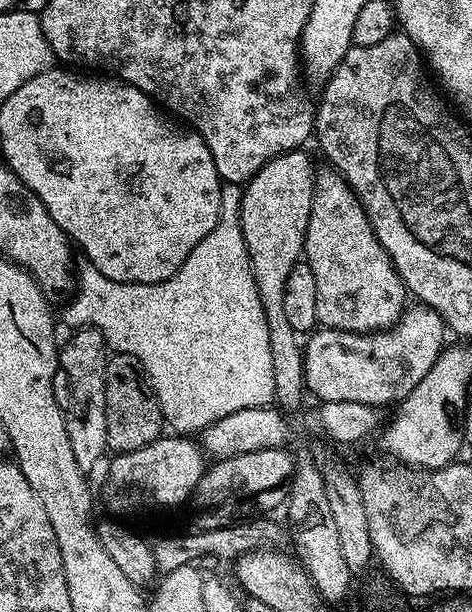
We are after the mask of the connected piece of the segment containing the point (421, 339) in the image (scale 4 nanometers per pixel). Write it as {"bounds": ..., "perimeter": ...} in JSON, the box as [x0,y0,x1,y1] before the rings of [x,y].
{"bounds":[304,305,448,407],"perimeter":[[[410,305],[402,312],[402,316],[392,327],[386,328],[385,331],[375,331],[368,335],[357,335],[354,331],[332,331],[329,329],[318,329],[309,336],[310,340],[304,343],[304,373],[306,374],[306,389],[311,396],[315,395],[315,400],[331,403],[332,401],[353,401],[360,404],[372,404],[374,406],[388,407],[402,401],[404,396],[412,393],[412,389],[416,389],[416,385],[420,385],[420,381],[424,381],[424,377],[428,373],[428,369],[432,369],[432,365],[438,360],[438,354],[444,350],[444,344],[447,342],[448,328],[443,323],[441,317],[435,311],[425,305]]]}

